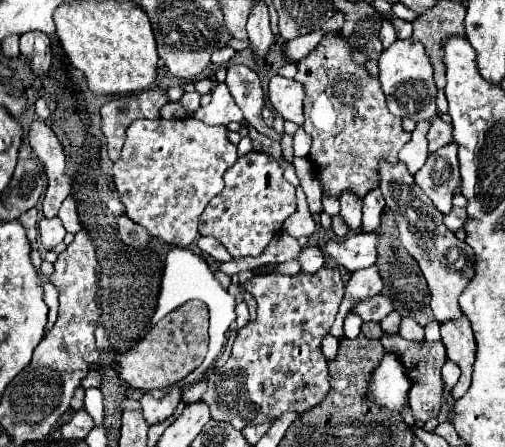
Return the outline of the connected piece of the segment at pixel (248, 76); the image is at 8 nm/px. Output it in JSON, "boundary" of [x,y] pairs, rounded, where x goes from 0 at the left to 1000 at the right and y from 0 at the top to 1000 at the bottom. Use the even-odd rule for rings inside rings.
{"boundary":[[[453,145],[446,186],[465,230],[477,239],[485,271],[497,275],[517,302],[529,302],[541,315],[556,315],[556,302],[541,284],[529,284],[525,271],[517,266],[521,204],[517,204],[517,181],[509,163],[485,145]]]}

